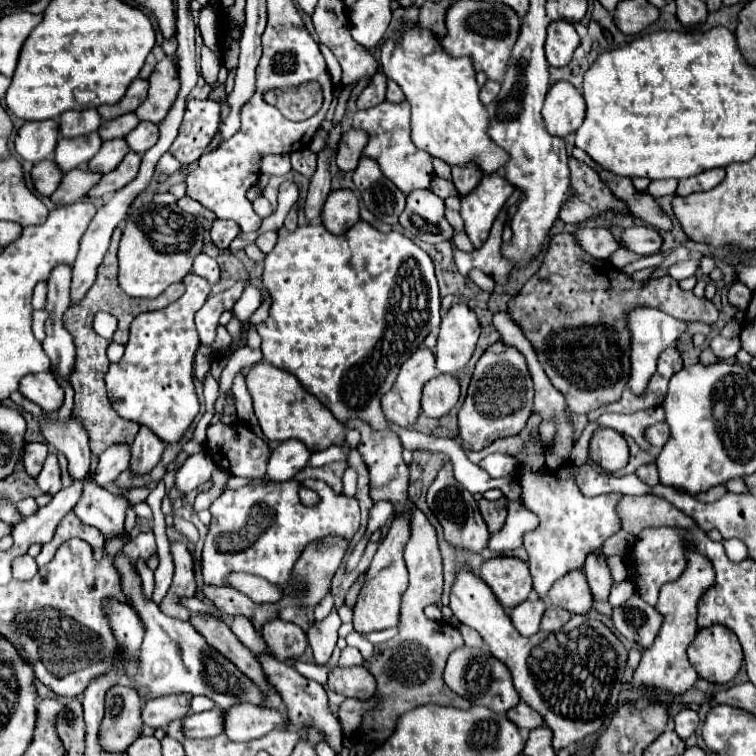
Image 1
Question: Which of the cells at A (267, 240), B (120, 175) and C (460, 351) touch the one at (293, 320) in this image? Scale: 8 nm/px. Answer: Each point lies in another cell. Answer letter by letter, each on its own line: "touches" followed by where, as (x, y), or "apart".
A: touches (274, 244)
B: apart
C: touches (440, 320)

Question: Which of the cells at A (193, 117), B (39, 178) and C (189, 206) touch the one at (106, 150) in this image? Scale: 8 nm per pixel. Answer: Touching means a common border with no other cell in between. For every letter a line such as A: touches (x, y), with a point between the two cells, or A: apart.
A: apart
B: apart
C: apart

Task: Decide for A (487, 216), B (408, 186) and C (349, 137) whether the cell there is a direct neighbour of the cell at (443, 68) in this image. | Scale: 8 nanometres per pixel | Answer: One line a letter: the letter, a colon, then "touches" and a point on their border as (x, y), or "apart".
A: touches (491, 173)
B: touches (410, 134)
C: apart

